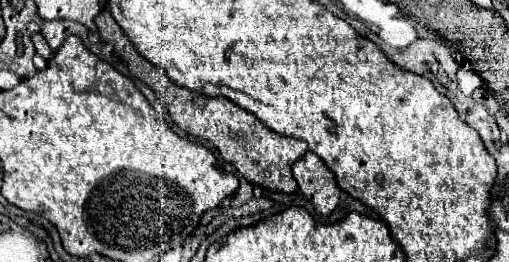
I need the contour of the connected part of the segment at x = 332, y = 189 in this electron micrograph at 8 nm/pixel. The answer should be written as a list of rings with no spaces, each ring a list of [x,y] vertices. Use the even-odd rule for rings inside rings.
[[[307,151],[293,165],[293,175],[301,193],[311,201],[319,215],[329,215],[339,205],[341,189],[335,181],[335,175],[313,151]]]

